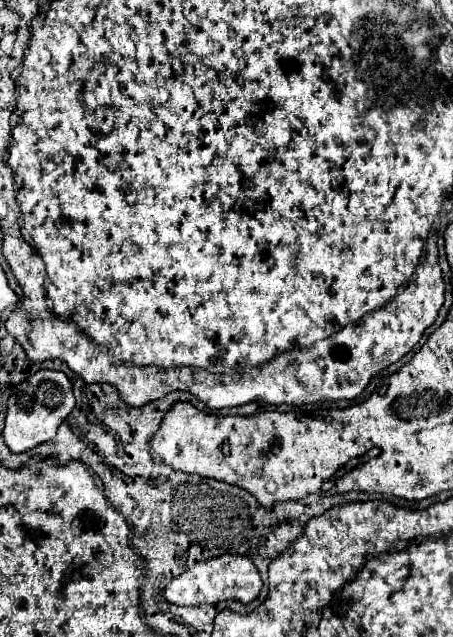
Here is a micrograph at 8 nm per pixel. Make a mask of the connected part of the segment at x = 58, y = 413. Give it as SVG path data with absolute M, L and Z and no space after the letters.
M39 370L37 374L21 382L9 396L3 440L11 452L31 450L51 440L73 408L75 408L75 398L73 398L73 386L69 378L57 370Z

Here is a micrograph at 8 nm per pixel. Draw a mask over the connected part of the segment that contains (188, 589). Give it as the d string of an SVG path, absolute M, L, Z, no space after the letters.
M223 554L211 560L201 560L193 564L187 572L175 576L165 588L165 600L181 606L197 606L197 604L215 604L219 600L241 600L251 602L261 592L261 576L255 564L247 556L239 554Z

